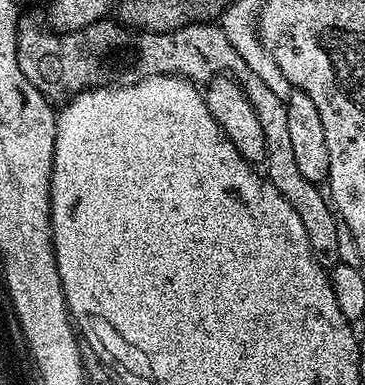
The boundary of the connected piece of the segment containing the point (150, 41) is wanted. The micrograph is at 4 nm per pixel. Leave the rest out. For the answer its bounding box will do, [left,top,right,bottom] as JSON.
[17,16,340,268]

